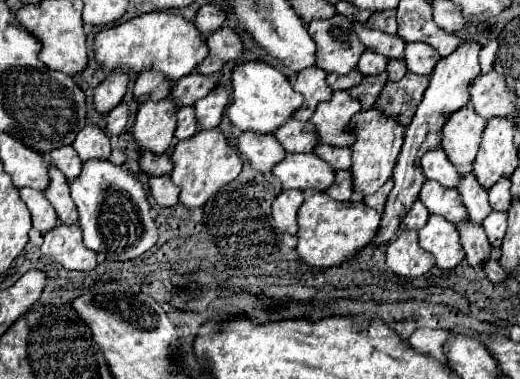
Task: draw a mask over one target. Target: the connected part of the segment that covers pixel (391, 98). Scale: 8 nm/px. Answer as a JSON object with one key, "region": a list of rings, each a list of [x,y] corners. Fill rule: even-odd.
{"region":[[[406,75],[402,81],[392,83],[388,81],[376,101],[374,107],[382,109],[390,119],[408,125],[416,113],[418,103],[428,87],[428,77],[420,75]]]}

